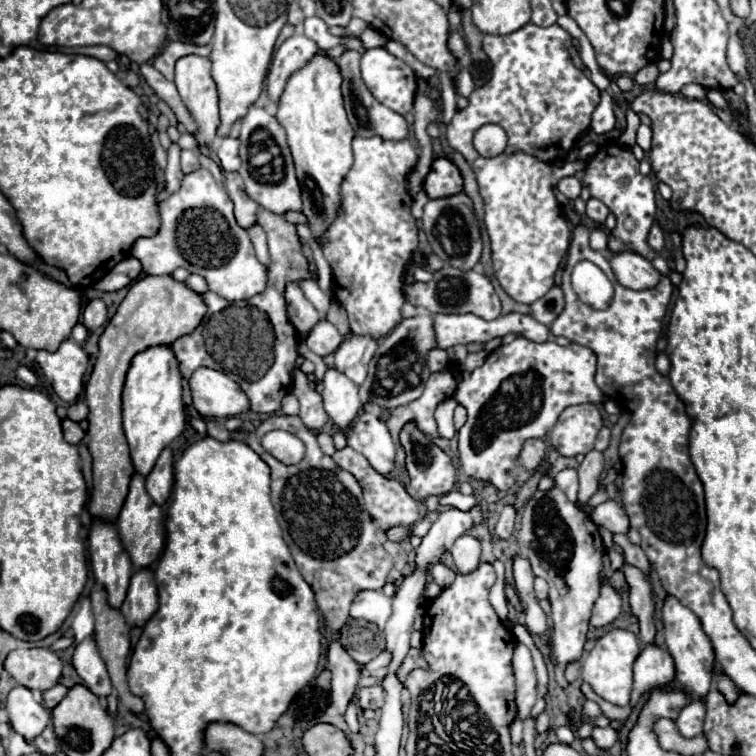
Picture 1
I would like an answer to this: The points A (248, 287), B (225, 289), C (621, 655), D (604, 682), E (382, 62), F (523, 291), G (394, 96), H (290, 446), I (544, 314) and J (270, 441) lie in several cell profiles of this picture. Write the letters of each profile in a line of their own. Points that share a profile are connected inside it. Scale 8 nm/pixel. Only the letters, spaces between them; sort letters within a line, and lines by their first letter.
A B
C D
E G
F
H J
I

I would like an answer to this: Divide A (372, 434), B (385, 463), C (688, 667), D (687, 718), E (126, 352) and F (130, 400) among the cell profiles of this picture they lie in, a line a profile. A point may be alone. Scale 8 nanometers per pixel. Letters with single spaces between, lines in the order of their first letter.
A B
C
D
E
F

